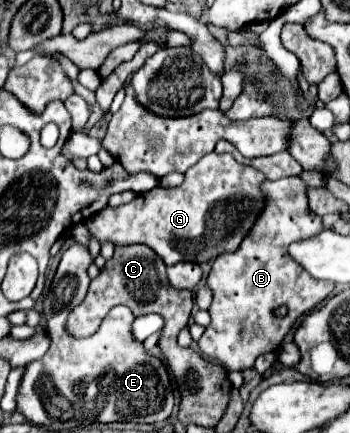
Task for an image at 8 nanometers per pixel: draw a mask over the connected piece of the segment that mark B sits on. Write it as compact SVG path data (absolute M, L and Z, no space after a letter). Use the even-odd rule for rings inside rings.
M284 177L278 181L264 181L262 193L266 205L258 215L252 229L234 253L222 253L216 257L208 275L208 287L214 293L214 301L208 309L212 321L198 341L204 355L222 361L228 371L244 371L254 367L258 355L274 351L294 321L320 305L334 289L330 281L318 281L310 277L296 261L288 255L288 245L314 237L322 231L322 219L310 213L308 207L308 183L300 177ZM286 305L288 315L278 319L274 309Z

